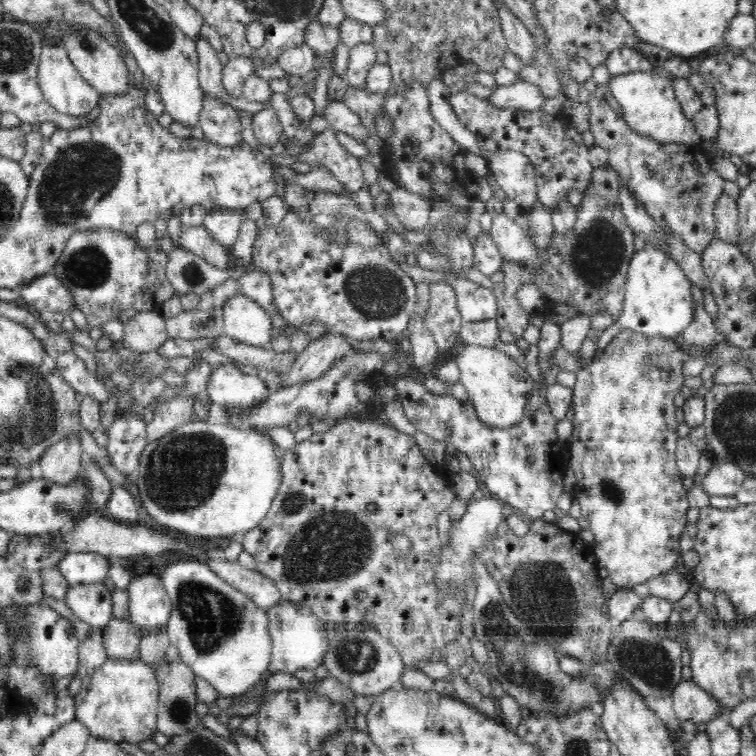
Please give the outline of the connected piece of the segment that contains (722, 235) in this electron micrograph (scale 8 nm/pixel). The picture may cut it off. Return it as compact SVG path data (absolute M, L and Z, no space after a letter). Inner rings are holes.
M724 192L720 194L716 206L715 221L718 239L724 242L730 242L740 248L737 201Z

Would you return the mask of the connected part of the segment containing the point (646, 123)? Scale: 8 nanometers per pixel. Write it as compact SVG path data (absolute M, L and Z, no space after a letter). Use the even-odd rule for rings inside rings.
M657 71L628 72L620 76L610 76L608 88L613 97L622 106L620 115L628 126L640 135L662 143L700 145L701 136L696 132L694 123L686 118L684 111L676 98L670 77L662 76Z

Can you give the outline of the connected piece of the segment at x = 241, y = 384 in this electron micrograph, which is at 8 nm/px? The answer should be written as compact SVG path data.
M231 362L214 370L206 394L212 403L227 408L252 408L264 403L270 391L262 375L244 374Z

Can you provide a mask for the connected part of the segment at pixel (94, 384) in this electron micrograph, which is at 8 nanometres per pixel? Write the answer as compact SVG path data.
M71 352L61 353L57 358L57 367L62 377L69 383L76 393L92 396L98 403L107 402L109 392L100 380L83 366L82 360Z

